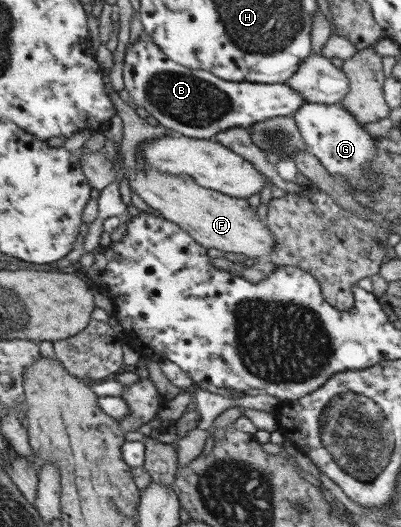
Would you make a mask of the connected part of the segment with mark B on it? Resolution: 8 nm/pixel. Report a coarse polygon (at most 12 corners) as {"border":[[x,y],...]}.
{"border":[[126,45],[125,89],[161,126],[211,140],[292,116],[287,84],[223,81]]}

